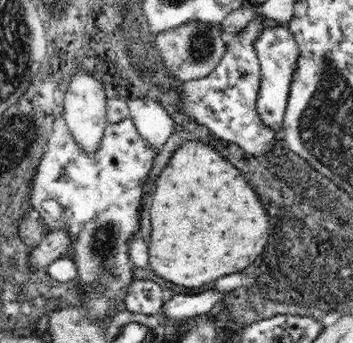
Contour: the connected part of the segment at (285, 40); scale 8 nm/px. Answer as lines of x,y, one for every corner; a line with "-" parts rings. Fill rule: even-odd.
287,26
265,29
263,33
259,34
259,38
255,40
253,45
255,45
259,57
261,72
260,87
256,98
256,111
264,119
265,125
272,127
274,131
281,134
290,82
293,79
294,62
298,57
298,46

